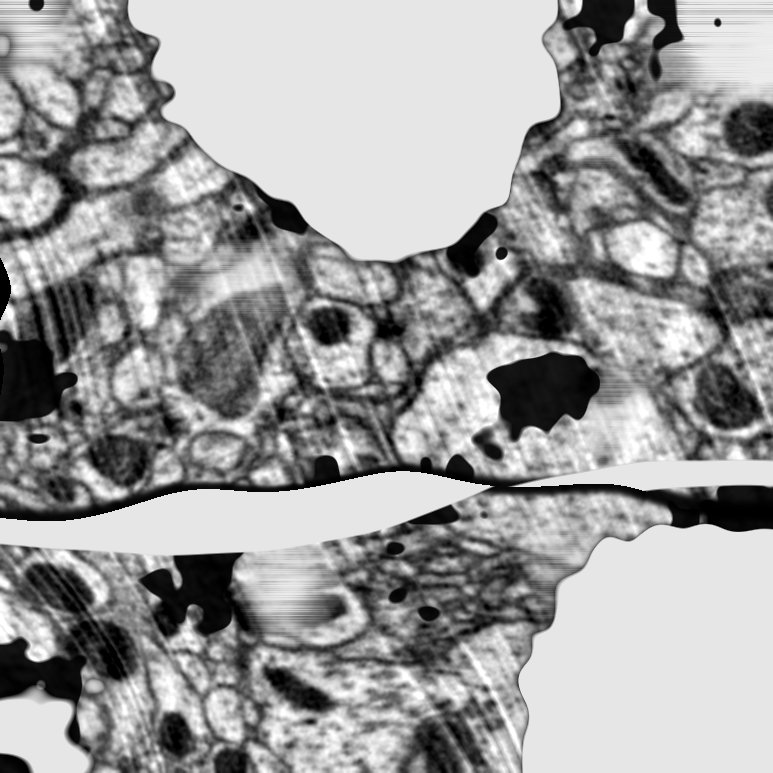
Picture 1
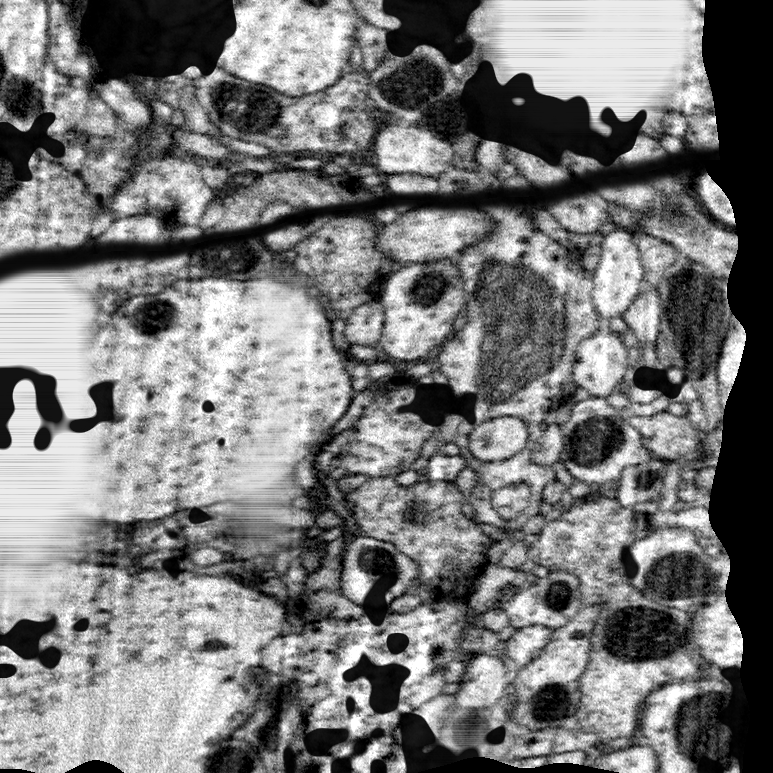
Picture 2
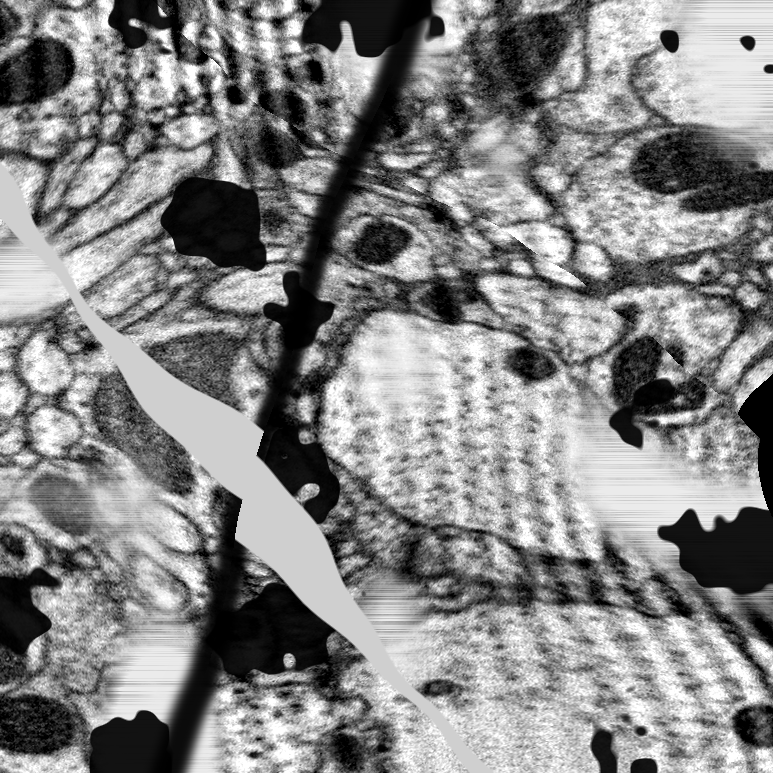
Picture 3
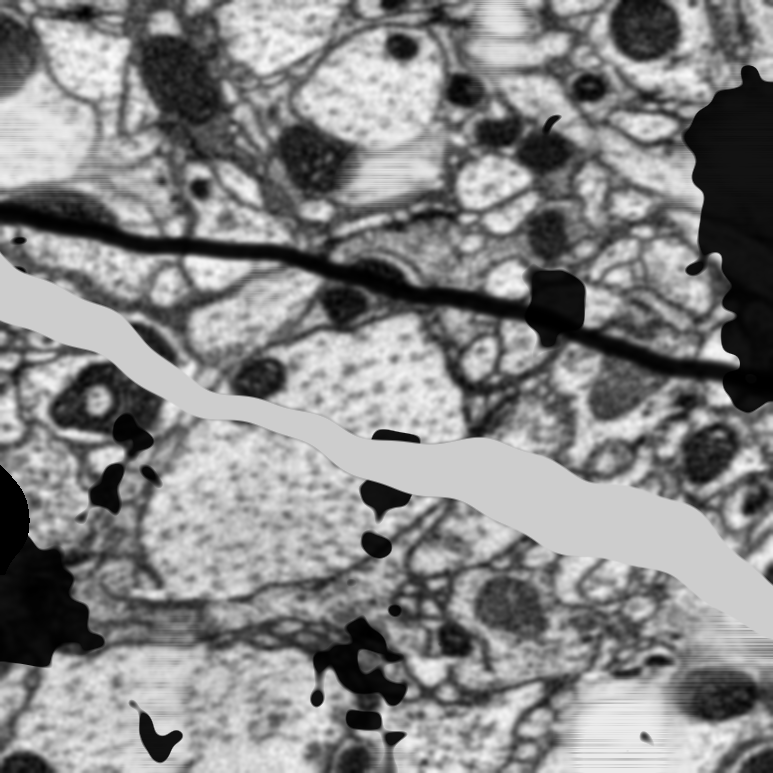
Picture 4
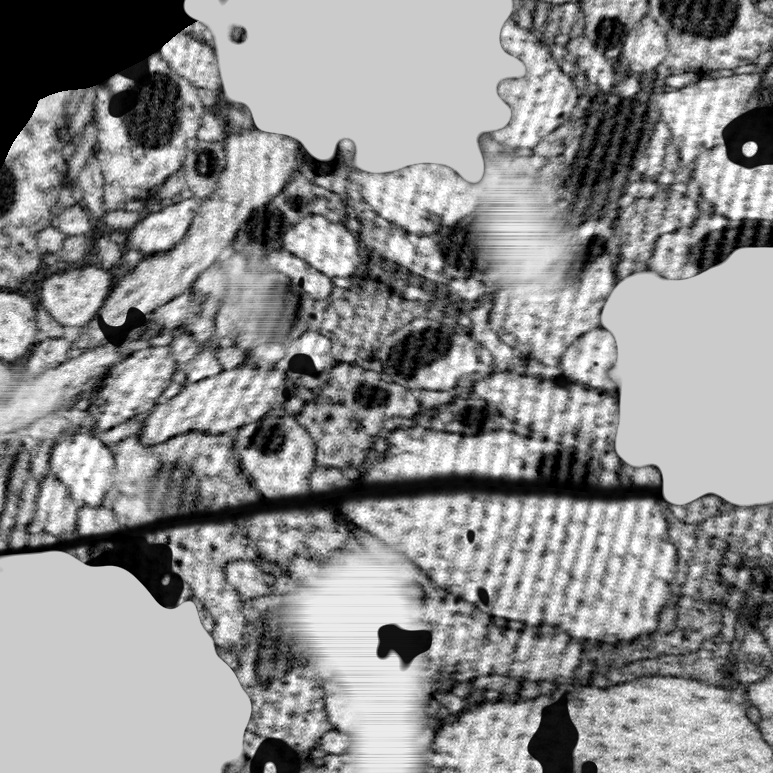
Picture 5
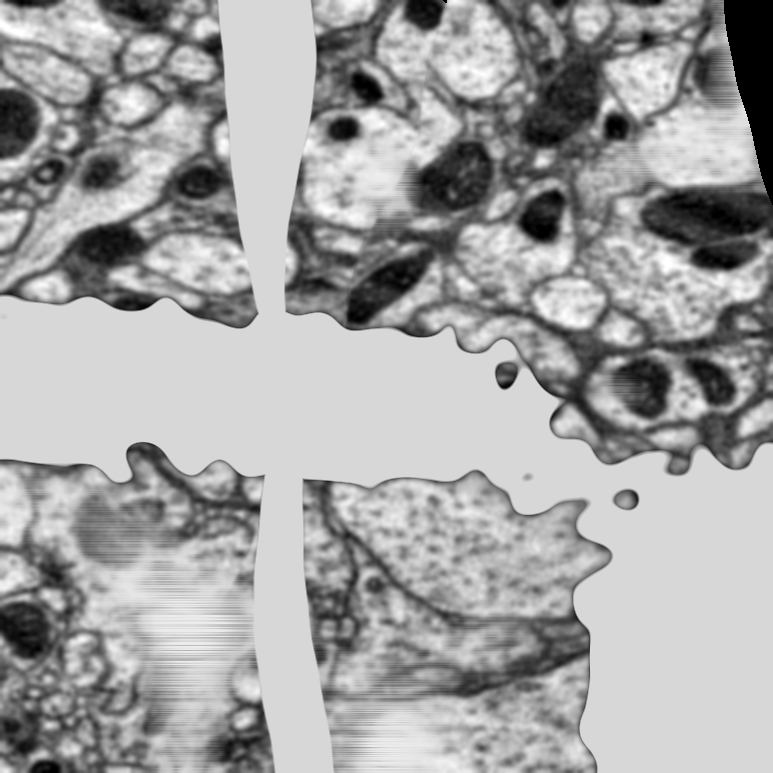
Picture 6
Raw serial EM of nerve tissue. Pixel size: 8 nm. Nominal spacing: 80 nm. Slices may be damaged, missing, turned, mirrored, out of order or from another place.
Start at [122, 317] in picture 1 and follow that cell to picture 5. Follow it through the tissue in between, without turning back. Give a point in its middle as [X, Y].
[57, 509]

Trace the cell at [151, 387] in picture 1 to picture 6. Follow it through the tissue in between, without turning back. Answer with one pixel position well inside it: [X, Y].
[10, 571]

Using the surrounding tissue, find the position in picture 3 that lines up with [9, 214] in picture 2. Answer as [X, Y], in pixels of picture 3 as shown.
[654, 201]

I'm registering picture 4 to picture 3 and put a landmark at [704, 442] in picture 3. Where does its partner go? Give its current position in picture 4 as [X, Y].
[40, 457]

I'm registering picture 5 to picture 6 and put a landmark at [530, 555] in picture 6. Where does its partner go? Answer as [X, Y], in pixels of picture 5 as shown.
[572, 565]

